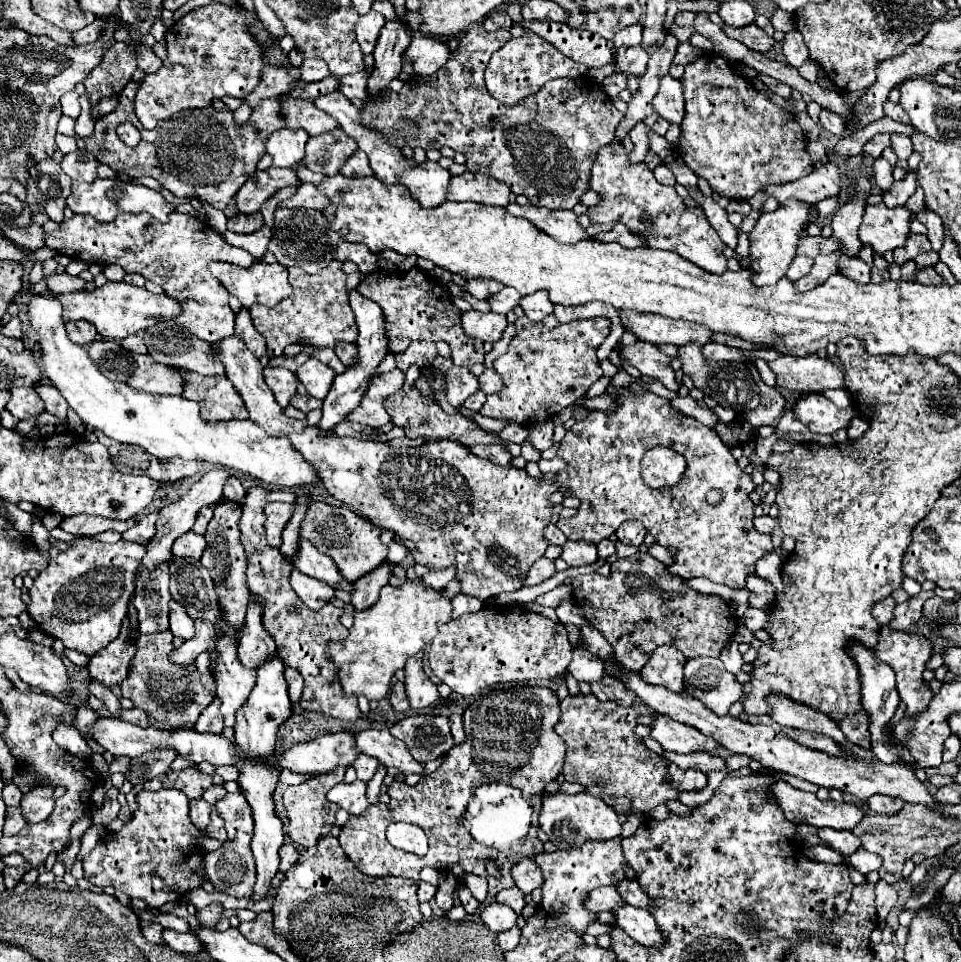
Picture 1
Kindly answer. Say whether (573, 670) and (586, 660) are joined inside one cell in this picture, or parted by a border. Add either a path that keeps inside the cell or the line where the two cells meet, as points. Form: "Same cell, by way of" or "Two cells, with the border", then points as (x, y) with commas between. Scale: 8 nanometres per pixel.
Same cell, by way of (578, 664)

